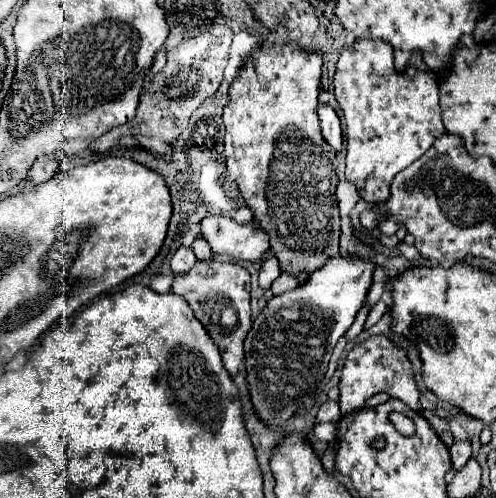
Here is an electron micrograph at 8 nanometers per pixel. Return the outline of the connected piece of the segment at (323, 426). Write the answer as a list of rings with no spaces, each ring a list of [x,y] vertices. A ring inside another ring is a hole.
[[[319,423],[315,427],[315,435],[327,443],[333,443],[337,437],[337,423]]]

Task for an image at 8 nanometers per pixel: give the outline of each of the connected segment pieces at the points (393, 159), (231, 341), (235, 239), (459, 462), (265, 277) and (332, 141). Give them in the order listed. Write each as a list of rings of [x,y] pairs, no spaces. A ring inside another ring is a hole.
[[[357,39],[343,49],[333,85],[335,99],[345,115],[345,177],[367,203],[387,201],[393,177],[417,161],[433,141],[445,133],[437,75],[423,63],[419,51],[411,55],[405,71],[397,71],[393,65],[393,45],[389,41]]]
[[[197,261],[187,273],[177,275],[171,293],[181,295],[195,317],[207,329],[207,333],[215,339],[225,369],[231,377],[237,375],[237,369],[243,361],[243,339],[251,329],[251,311],[249,311],[249,271],[237,263],[221,263],[221,261]]]
[[[209,215],[201,221],[201,233],[217,255],[231,255],[241,261],[263,263],[269,251],[269,237],[253,223],[239,225],[225,215]]]
[[[457,441],[449,447],[449,452],[453,469],[459,471],[471,459],[471,443],[469,441]]]
[[[271,257],[265,261],[265,265],[261,267],[261,273],[259,273],[259,285],[263,291],[267,291],[271,287],[271,283],[281,275],[281,265],[277,261],[277,257]]]
[[[319,105],[317,107],[317,117],[321,121],[321,129],[323,129],[325,141],[335,151],[341,151],[341,147],[343,147],[343,135],[341,135],[341,123],[339,123],[339,117],[337,117],[335,109],[331,105]]]

